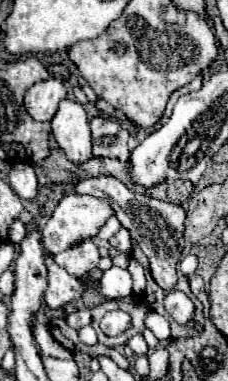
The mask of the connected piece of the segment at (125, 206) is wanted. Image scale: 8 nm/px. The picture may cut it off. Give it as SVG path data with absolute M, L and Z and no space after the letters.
M99 176L99 178L87 178L81 180L75 186L77 194L91 194L97 196L99 200L109 202L109 206L115 212L115 218L121 222L123 228L129 230L131 234L131 242L137 244L145 256L151 262L151 274L155 278L155 282L165 290L171 292L177 284L177 272L175 266L181 258L183 252L183 232L185 232L185 210L179 204L171 204L171 202L163 202L157 198L151 198L145 194L131 192L125 184L121 184L117 178L113 176Z

